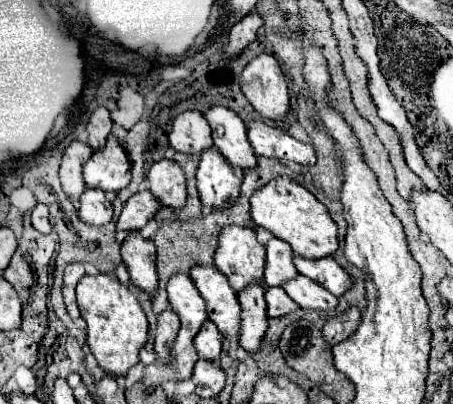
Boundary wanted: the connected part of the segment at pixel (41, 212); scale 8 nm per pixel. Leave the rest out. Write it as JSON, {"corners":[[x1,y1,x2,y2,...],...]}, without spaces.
{"corners":[[37,204,35,210,31,212,31,224,41,234,49,234,51,232,51,224,47,220,47,214,49,214,49,208,45,204]]}

